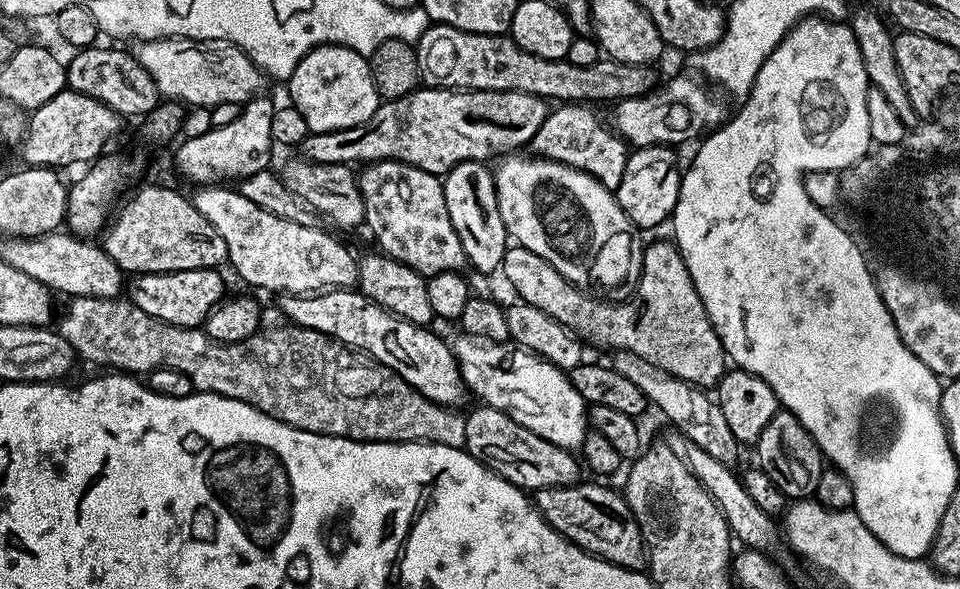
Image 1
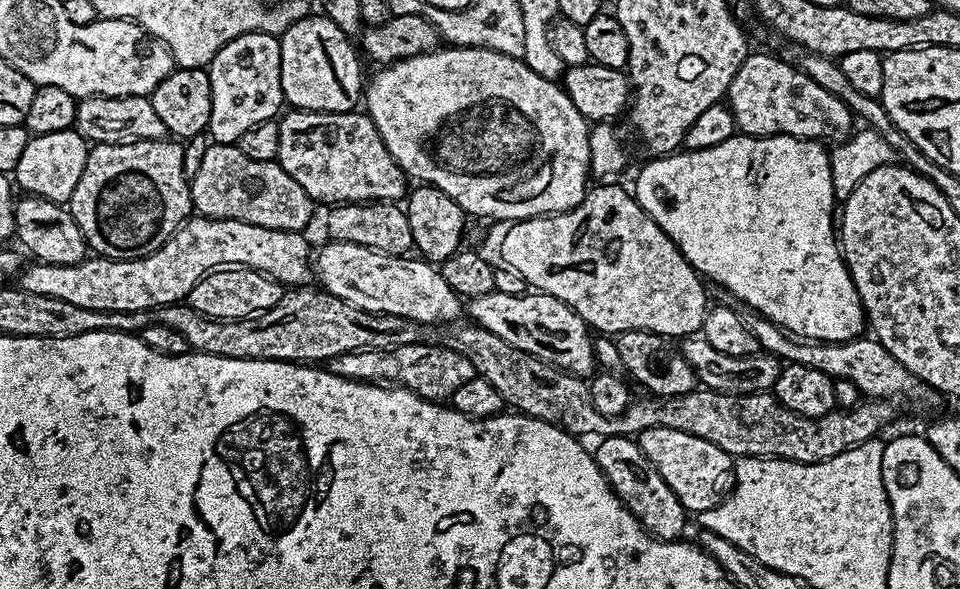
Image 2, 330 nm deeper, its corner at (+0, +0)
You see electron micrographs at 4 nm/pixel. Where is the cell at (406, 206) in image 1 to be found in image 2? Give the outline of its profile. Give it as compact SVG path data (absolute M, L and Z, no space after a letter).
M292 110L289 111L289 113L289 116L286 117L285 120L281 119L279 121L280 145L278 146L278 162L282 166L282 170L286 170L286 174L290 174L294 178L294 182L298 182L298 186L302 186L302 190L306 190L306 194L311 200L319 203L321 200L324 206L335 206L337 204L367 204L369 202L400 202L405 199L406 193L410 188L409 181L406 179L402 169L398 166L398 162L394 162L390 150L386 150L386 146L378 134L374 122L363 111L302 112Z

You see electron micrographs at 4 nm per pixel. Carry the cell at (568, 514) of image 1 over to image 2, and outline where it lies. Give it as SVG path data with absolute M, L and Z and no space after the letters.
M606 436L597 444L600 445L594 448L596 465L630 514L634 514L634 518L638 518L641 526L656 540L681 539L690 520L689 513L684 511L682 502L678 502L678 494L662 482L662 474L658 474L646 454L642 454L639 443L631 436Z

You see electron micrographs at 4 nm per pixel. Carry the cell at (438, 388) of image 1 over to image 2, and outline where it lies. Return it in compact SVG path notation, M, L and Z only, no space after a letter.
M197 215L195 218L189 218L180 225L178 231L174 233L169 240L160 247L158 251L149 256L143 256L137 260L106 260L103 258L85 258L80 264L71 264L70 266L58 266L57 264L33 263L33 268L28 273L25 271L19 277L19 287L30 290L30 294L46 294L54 298L62 298L62 302L74 302L74 306L86 306L86 310L102 310L103 312L146 312L154 308L159 308L161 304L181 303L188 295L190 290L203 276L209 272L217 271L229 266L239 266L241 268L253 268L255 272L261 272L263 276L268 276L271 280L276 280L282 286L304 286L309 283L308 279L313 279L314 268L310 263L310 252L308 256L308 240L304 232L287 232L286 230L270 230L266 226L254 226L250 222L238 222L237 220L211 220L209 216Z

